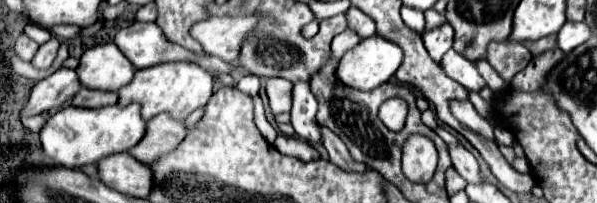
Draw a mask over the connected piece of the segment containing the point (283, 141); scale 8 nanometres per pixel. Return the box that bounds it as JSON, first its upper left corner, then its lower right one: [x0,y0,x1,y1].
[273,135,303,161]

